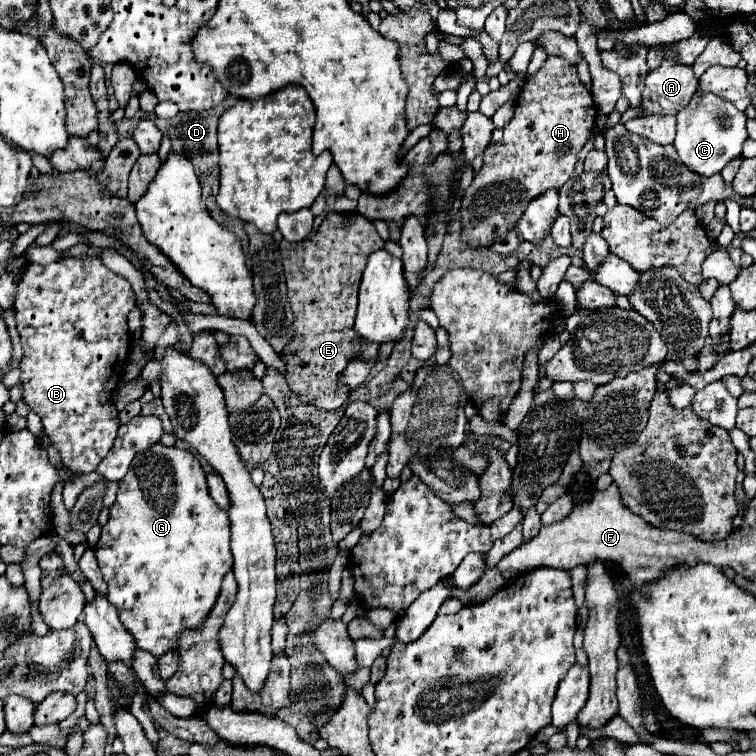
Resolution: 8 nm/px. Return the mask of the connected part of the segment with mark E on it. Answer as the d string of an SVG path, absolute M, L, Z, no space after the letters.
M357 212L327 214L313 238L307 238L301 242L281 242L285 280L287 280L285 284L287 284L289 304L293 310L293 330L295 330L295 336L287 344L287 350L281 354L281 358L285 362L285 380L291 392L299 396L303 404L311 404L323 410L337 410L339 406L345 404L349 396L349 388L341 384L341 374L347 362L351 360L351 356L359 354L363 362L377 360L379 346L355 336L353 324L357 314L357 288L363 274L365 258L379 248L383 248L383 238L377 234L373 224Z

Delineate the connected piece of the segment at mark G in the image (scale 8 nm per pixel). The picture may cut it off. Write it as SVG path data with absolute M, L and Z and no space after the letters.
M153 444L145 452L139 452L129 472L119 480L119 492L115 504L109 508L109 520L101 528L101 538L95 546L101 574L109 584L109 602L117 606L121 624L131 632L135 644L161 656L177 646L177 636L183 628L197 628L205 620L207 610L213 608L221 588L221 578L233 566L229 550L229 518L211 500L207 492L205 472L199 460L181 448L167 448Z

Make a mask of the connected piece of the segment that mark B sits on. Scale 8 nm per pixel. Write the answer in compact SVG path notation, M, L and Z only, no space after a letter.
M61 258L49 266L39 266L39 264L29 264L25 268L25 274L19 282L17 288L17 296L15 296L15 316L17 316L17 330L21 336L21 344L23 344L23 360L21 360L21 378L19 382L23 384L25 392L23 392L23 400L31 406L33 412L37 412L41 416L43 422L43 430L51 440L51 446L55 450L59 450L63 466L67 470L75 470L75 474L83 474L83 472L91 472L99 466L99 462L107 456L107 452L111 450L111 444L117 436L117 428L119 428L119 418L117 418L117 408L113 408L113 390L119 382L121 376L121 368L123 362L127 360L127 352L129 352L129 328L127 328L127 316L129 312L135 308L135 294L131 290L131 284L113 274L111 270L107 270L105 266L99 264L99 258Z

